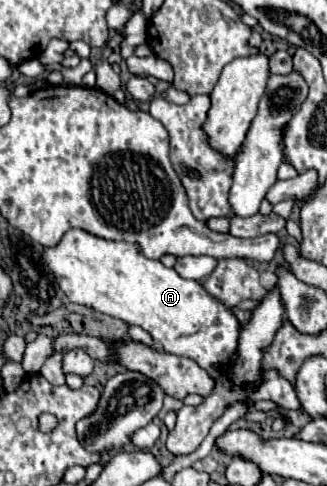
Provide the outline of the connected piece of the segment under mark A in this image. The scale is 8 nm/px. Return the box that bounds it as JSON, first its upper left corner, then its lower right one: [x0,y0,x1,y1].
[45,230,241,378]

